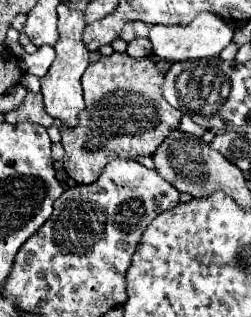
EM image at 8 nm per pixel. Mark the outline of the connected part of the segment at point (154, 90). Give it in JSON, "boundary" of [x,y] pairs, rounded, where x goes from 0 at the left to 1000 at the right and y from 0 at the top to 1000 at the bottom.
{"boundary":[[[446,167],[351,205],[327,237],[343,344],[311,369],[311,401],[239,401],[263,476],[255,533],[303,577],[375,577],[446,502],[606,495],[669,420],[709,407],[725,356],[645,306],[645,256],[653,237],[606,186],[534,192],[502,167]]]}

